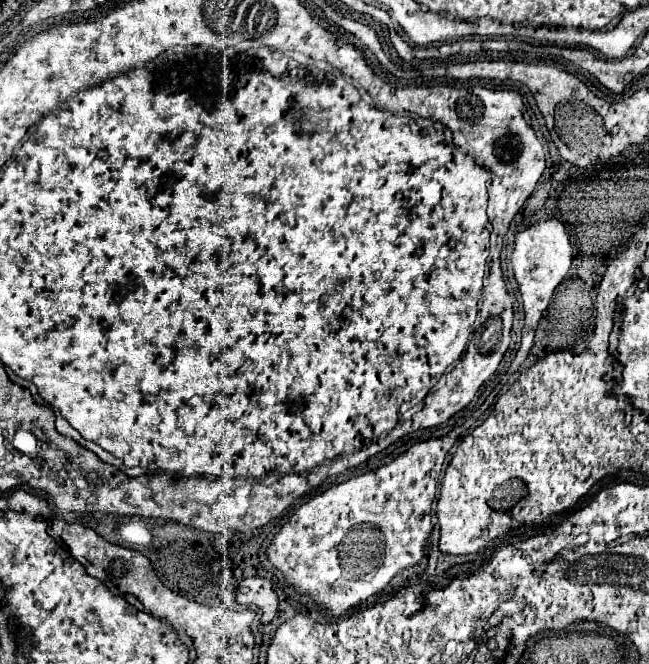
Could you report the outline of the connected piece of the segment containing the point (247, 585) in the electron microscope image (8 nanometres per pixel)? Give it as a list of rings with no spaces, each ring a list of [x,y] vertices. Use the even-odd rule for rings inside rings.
[[[246,578],[240,582],[236,592],[232,594],[234,602],[240,606],[250,606],[260,610],[260,624],[270,622],[276,616],[278,598],[266,578]]]

